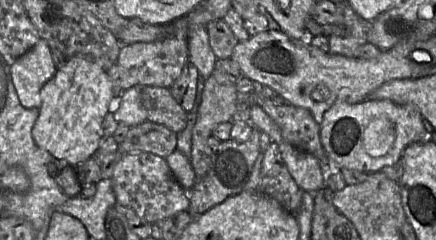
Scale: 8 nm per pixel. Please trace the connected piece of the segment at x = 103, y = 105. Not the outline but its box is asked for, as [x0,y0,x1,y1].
[33,56,114,167]

